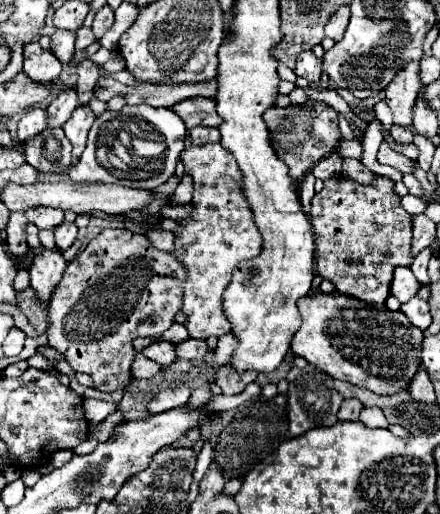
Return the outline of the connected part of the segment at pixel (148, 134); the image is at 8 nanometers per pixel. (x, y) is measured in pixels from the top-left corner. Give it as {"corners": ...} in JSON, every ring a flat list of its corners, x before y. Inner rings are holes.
{"corners":[[126,105,120,111,104,111,100,117,96,117,90,133,86,149,80,157,80,161,70,167,68,175,76,183,108,183,108,185,122,185,122,187,134,187,134,189,150,189,154,191,158,185,166,183,176,169,176,161,180,151,184,149,184,137,186,137,186,125,184,121,172,113,170,109,156,109,150,105,138,105,130,107],[122,133,130,133,130,137,146,139,146,141,160,141,166,145,164,153,158,159,144,159,134,155,134,151,120,141]]}

